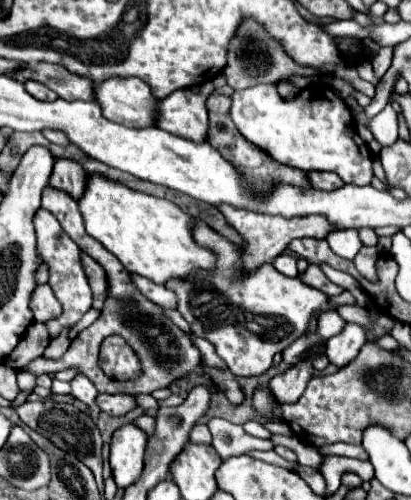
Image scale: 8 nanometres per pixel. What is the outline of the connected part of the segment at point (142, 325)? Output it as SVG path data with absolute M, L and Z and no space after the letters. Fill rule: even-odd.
M46 186L44 192L42 192L42 208L50 210L60 226L64 228L64 232L86 252L90 254L96 262L102 264L102 268L106 270L108 274L108 282L110 282L110 292L108 292L108 298L106 298L106 304L102 308L102 314L100 318L88 326L86 330L82 330L72 346L68 348L68 352L60 358L60 360L48 360L44 356L32 360L26 368L22 370L28 370L32 374L56 374L60 370L66 370L66 368L72 368L76 366L78 372L86 374L98 388L98 392L108 392L108 394L136 394L136 392L146 392L150 394L152 390L156 388L166 388L168 384L172 384L174 380L182 378L184 374L190 374L194 370L204 370L208 372L208 376L216 382L218 390L224 390L228 400L232 404L240 404L244 400L244 394L238 386L238 382L234 380L234 376L230 374L230 370L218 370L218 368L204 368L200 364L200 354L198 350L192 346L192 342L188 340L188 336L178 328L174 326L166 316L164 312L154 304L150 302L148 298L144 298L142 294L138 294L138 290L134 288L134 284L130 282L130 276L126 272L126 268L118 262L118 258L114 258L114 254L110 254L108 250L102 250L102 244L96 240L96 238L90 238L90 234L86 234L84 230L84 222L82 222L82 214L78 210L78 204L74 198L70 198L70 194L66 194L64 190L54 190L54 186ZM110 334L120 334L122 338L126 338L130 342L130 346L134 348L134 352L140 356L140 362L142 362L142 376L134 378L134 380L126 380L126 382L116 382L116 380L110 380L98 366L98 346L100 342L110 336Z

